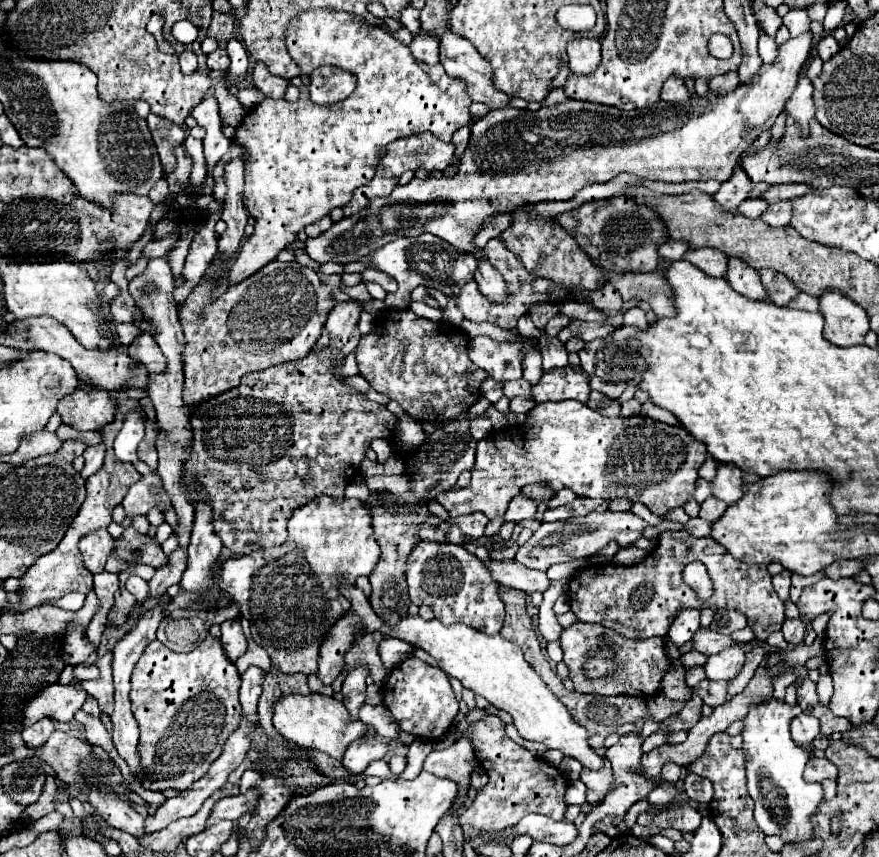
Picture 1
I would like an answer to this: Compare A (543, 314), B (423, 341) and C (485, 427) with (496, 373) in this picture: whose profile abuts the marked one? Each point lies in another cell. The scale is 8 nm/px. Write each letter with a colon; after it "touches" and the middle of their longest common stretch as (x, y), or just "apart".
A: apart
B: touches (473, 361)
C: apart

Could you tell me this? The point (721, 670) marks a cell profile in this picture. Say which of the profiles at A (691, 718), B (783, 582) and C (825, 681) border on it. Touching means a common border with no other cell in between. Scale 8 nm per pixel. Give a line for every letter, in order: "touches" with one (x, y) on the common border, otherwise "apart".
A: apart
B: apart
C: apart

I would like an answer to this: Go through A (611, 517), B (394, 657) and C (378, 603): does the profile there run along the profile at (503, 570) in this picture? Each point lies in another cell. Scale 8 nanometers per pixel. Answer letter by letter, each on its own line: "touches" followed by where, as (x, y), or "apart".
A: touches (528, 567)
B: apart
C: apart

